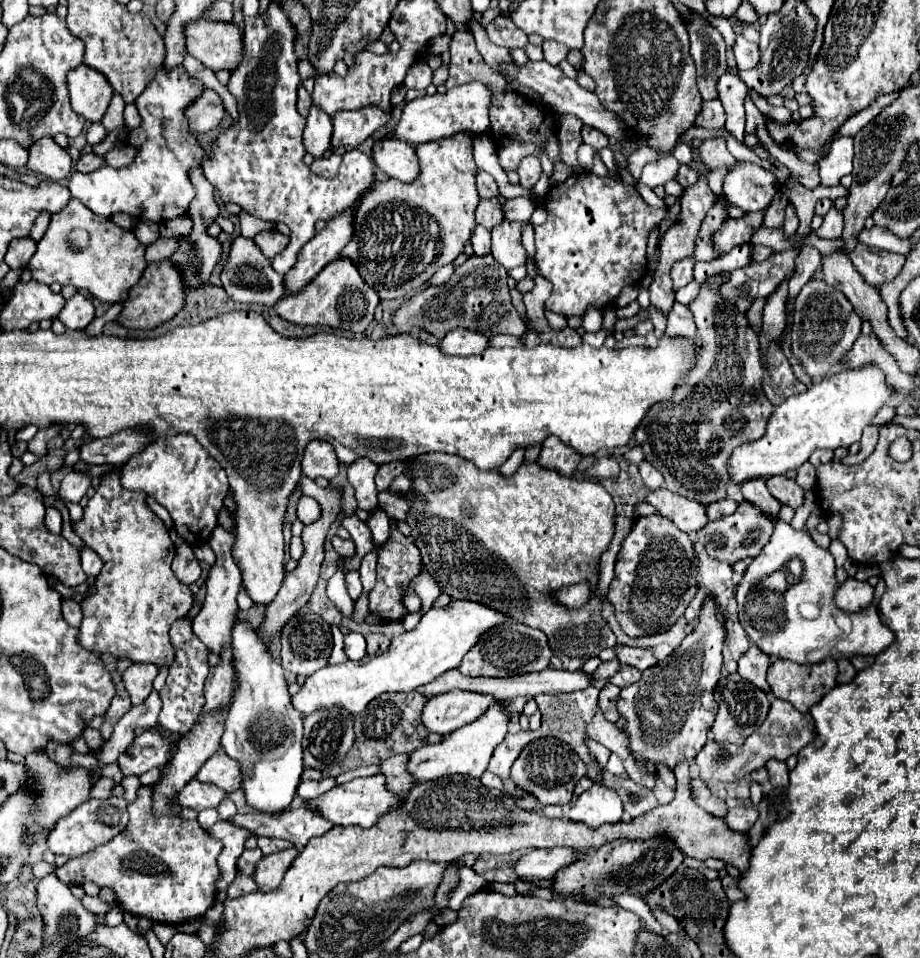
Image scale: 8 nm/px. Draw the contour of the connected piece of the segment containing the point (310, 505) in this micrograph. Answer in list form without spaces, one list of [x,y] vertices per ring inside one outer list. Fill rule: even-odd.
[[[302,496],[298,502],[298,520],[304,524],[312,524],[318,518],[320,518],[320,504],[310,496]]]

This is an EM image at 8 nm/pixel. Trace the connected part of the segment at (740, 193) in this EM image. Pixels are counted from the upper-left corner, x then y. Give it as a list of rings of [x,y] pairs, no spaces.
[[[736,162],[724,178],[722,194],[744,212],[760,212],[770,208],[778,188],[774,174],[768,170],[750,162]]]

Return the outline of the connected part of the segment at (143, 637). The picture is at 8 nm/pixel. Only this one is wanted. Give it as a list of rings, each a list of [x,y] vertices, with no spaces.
[[[118,468],[110,476],[100,478],[100,486],[96,494],[88,500],[84,508],[84,518],[74,524],[74,532],[82,538],[82,542],[92,548],[104,562],[102,572],[96,576],[96,590],[90,598],[80,600],[84,620],[80,626],[80,644],[86,650],[94,650],[100,654],[114,654],[118,658],[130,658],[132,662],[154,662],[158,666],[172,664],[174,648],[170,644],[170,624],[176,618],[182,618],[190,612],[194,604],[194,594],[188,586],[178,582],[178,578],[170,570],[170,562],[174,558],[174,542],[168,536],[168,528],[164,522],[146,506],[144,492],[124,490],[118,482]]]

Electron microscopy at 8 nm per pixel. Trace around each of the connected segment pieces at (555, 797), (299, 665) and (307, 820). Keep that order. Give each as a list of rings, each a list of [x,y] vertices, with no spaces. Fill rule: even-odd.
[[[542,738],[538,742],[528,744],[526,750],[522,750],[516,764],[512,766],[512,780],[522,790],[534,794],[542,806],[570,804],[574,786],[584,774],[586,774],[586,764],[580,762],[580,756],[570,746],[566,746],[566,742],[556,738],[550,738],[548,742]]]
[[[318,614],[294,616],[280,632],[282,666],[296,676],[310,676],[324,668],[332,650],[330,624]]]
[[[300,796],[292,800],[292,806],[284,810],[284,814],[236,814],[230,818],[230,822],[244,826],[246,830],[254,832],[256,836],[270,836],[270,838],[282,838],[292,842],[298,848],[304,848],[310,838],[326,834],[334,824],[326,818],[320,818],[316,810],[308,810],[308,802]]]

